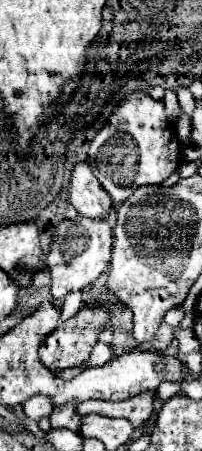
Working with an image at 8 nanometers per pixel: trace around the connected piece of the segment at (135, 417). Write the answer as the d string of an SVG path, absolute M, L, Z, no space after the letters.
M148 391L144 395L136 395L136 399L126 401L82 401L76 413L104 413L108 417L124 417L132 423L134 429L140 429L152 413L152 397L154 393Z

